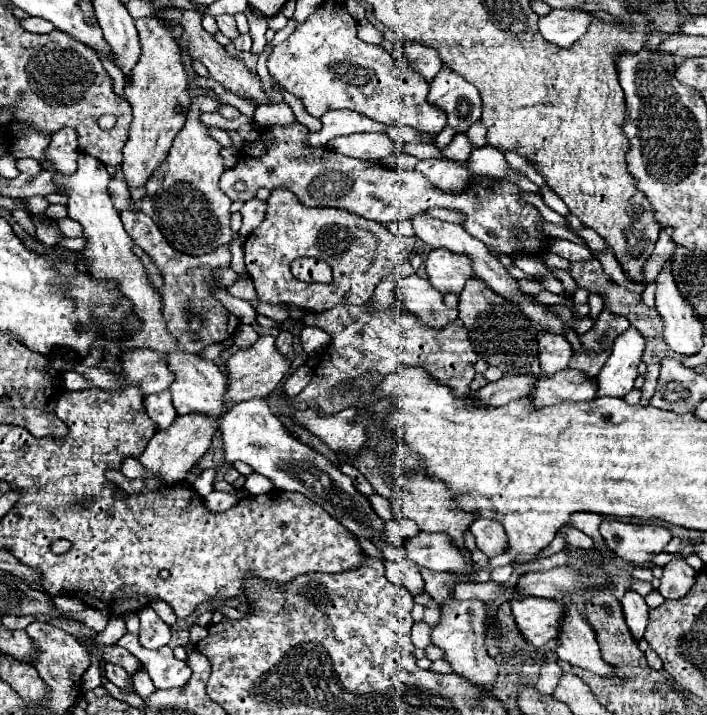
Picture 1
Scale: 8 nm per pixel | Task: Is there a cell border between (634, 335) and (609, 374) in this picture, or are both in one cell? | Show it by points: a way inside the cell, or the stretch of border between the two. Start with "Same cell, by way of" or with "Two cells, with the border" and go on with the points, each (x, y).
Same cell, by way of (625, 357)

